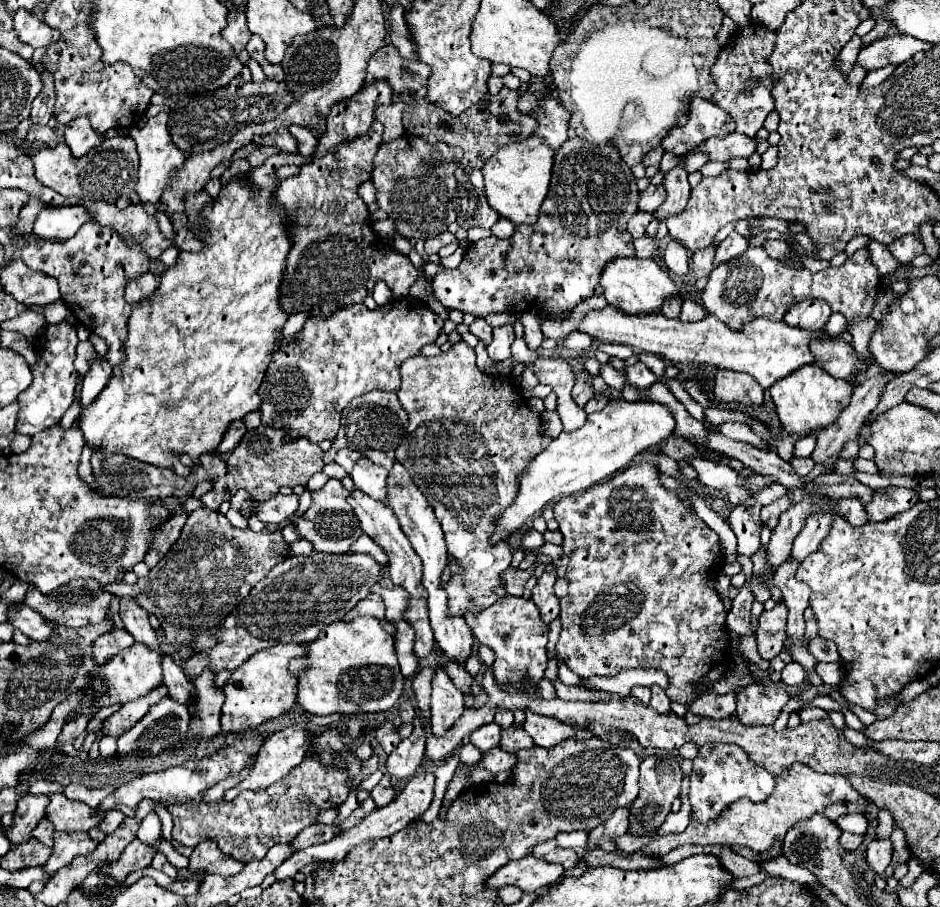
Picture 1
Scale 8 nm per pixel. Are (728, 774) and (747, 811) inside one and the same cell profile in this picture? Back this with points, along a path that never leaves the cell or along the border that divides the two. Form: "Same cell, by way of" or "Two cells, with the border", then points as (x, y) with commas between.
Two cells, with the border (708, 822), (719, 818), (724, 810), (727, 810), (740, 798), (747, 798), (755, 803), (763, 802), (774, 791), (775, 781)

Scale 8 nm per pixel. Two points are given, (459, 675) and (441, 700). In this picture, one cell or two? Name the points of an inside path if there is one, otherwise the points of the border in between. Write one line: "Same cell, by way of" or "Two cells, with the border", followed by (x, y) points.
Two cells, with the border (441, 666), (450, 677), (450, 680), (456, 685), (456, 688), (465, 695)

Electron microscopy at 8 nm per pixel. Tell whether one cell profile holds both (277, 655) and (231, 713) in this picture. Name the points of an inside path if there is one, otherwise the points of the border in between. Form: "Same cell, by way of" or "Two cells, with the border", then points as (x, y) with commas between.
Same cell, by way of (258, 687)

